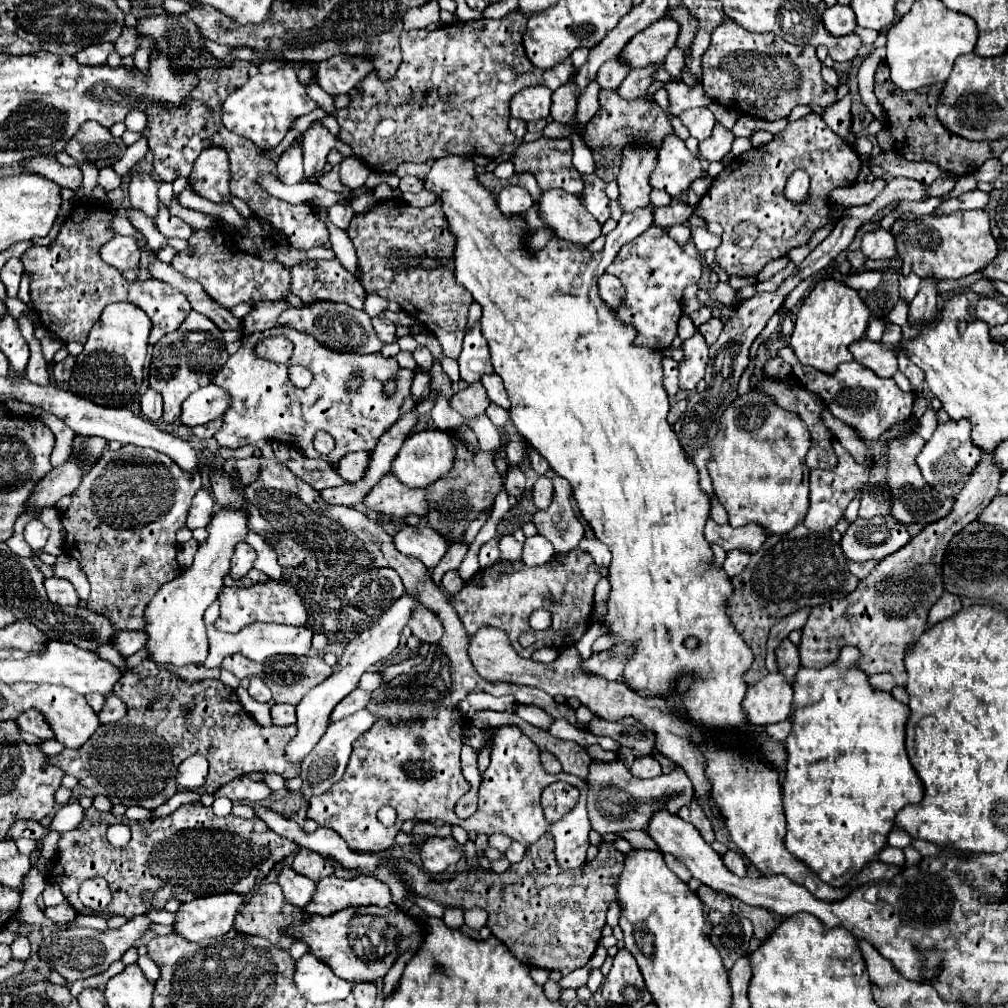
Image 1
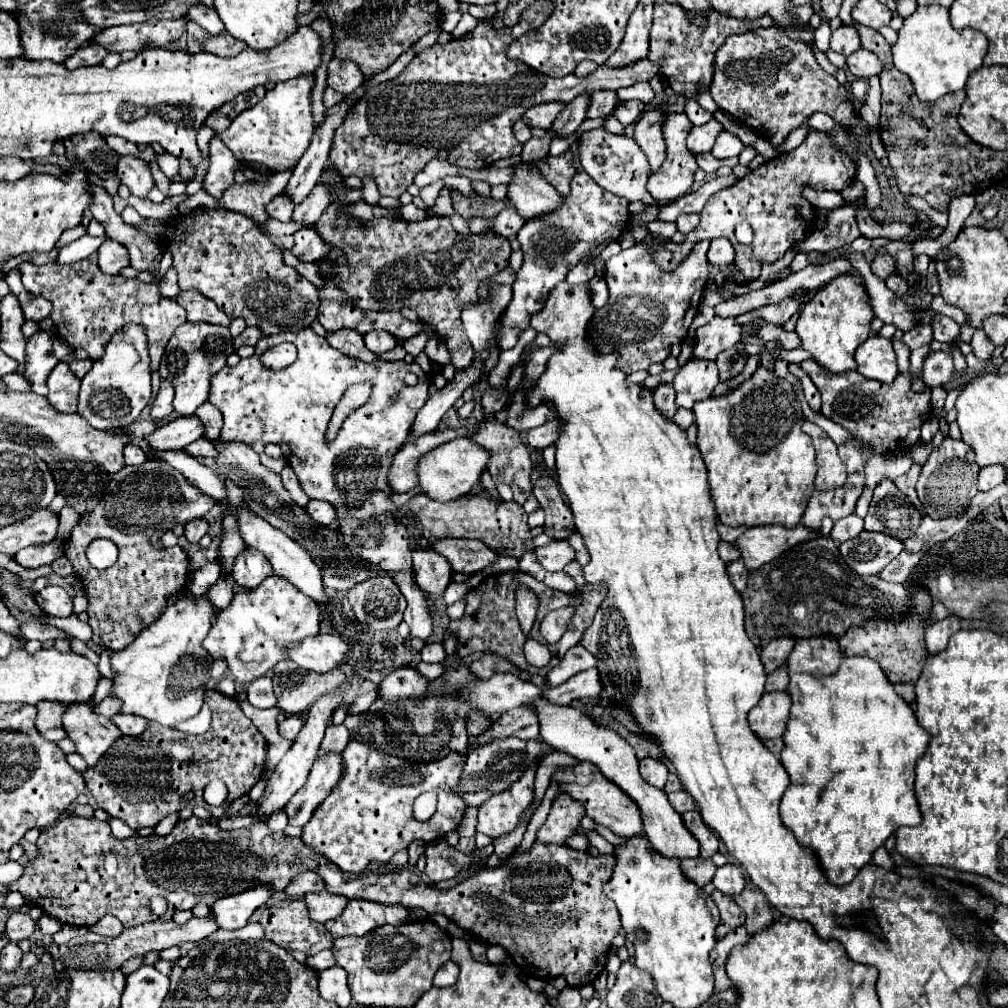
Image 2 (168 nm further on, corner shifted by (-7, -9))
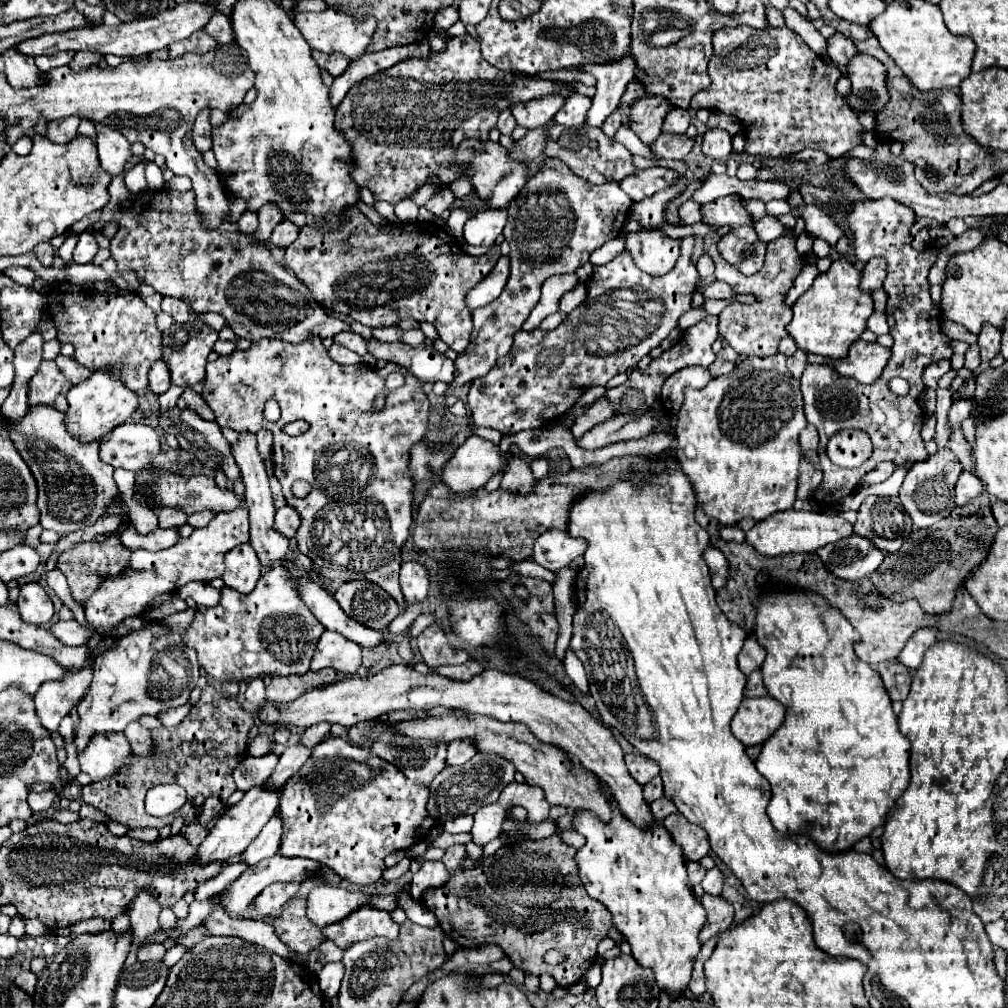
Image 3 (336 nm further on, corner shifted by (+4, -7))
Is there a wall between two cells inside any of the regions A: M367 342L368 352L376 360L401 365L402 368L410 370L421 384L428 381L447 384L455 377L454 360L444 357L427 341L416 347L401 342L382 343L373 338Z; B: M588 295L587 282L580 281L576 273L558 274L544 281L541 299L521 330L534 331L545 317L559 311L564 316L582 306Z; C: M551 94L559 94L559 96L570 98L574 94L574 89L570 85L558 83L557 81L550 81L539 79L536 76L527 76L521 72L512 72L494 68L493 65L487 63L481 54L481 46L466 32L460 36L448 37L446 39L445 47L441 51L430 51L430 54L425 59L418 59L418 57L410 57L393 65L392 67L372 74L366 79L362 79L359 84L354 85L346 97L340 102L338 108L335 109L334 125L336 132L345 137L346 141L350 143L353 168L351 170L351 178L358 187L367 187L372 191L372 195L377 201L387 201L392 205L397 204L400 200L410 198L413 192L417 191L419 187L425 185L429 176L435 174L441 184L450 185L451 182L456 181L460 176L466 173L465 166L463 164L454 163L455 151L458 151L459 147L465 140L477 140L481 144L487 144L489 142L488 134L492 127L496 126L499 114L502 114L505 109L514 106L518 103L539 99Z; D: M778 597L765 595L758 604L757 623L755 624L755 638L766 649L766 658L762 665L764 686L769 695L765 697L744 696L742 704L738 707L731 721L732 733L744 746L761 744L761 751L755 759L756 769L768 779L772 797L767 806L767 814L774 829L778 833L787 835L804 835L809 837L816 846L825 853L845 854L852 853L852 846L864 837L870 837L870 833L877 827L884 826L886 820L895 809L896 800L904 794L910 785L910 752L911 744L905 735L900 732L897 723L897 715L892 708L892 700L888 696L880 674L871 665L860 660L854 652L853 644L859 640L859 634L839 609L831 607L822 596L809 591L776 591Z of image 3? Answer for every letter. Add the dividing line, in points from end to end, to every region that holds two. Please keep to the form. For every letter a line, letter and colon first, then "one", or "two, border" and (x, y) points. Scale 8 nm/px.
A: one
B: two, border (579, 280), (559, 299), (559, 310)
C: one
D: two, border (768, 695), (785, 708), (785, 713), (779, 726), (761, 744)

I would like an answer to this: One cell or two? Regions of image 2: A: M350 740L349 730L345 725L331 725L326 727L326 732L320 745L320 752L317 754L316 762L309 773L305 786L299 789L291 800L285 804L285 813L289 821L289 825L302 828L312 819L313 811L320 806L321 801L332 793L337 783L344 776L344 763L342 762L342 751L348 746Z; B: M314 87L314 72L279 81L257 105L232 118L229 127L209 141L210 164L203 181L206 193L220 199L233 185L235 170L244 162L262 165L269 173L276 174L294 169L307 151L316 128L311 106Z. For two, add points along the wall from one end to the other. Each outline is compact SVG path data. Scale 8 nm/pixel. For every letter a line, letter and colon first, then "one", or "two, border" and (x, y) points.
A: two, border (341, 752), (328, 751), (316, 760)
B: two, border (216, 135), (229, 152), (241, 162)

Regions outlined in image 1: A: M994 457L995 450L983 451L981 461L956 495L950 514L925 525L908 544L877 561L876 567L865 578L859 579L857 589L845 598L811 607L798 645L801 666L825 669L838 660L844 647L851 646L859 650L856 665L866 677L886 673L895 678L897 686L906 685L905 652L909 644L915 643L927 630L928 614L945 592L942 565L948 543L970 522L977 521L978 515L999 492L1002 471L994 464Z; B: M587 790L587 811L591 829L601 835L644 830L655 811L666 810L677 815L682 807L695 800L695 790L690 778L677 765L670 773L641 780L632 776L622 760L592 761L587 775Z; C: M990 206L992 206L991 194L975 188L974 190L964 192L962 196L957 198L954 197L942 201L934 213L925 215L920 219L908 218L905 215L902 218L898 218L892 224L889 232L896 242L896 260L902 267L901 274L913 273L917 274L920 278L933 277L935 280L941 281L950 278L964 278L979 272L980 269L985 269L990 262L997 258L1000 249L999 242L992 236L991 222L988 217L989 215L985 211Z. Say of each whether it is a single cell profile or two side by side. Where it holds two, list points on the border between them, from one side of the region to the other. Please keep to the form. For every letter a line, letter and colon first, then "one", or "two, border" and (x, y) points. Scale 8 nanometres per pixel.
A: one
B: one
C: two, border (984, 209), (971, 208), (967, 210), (956, 209), (950, 212), (934, 212)

